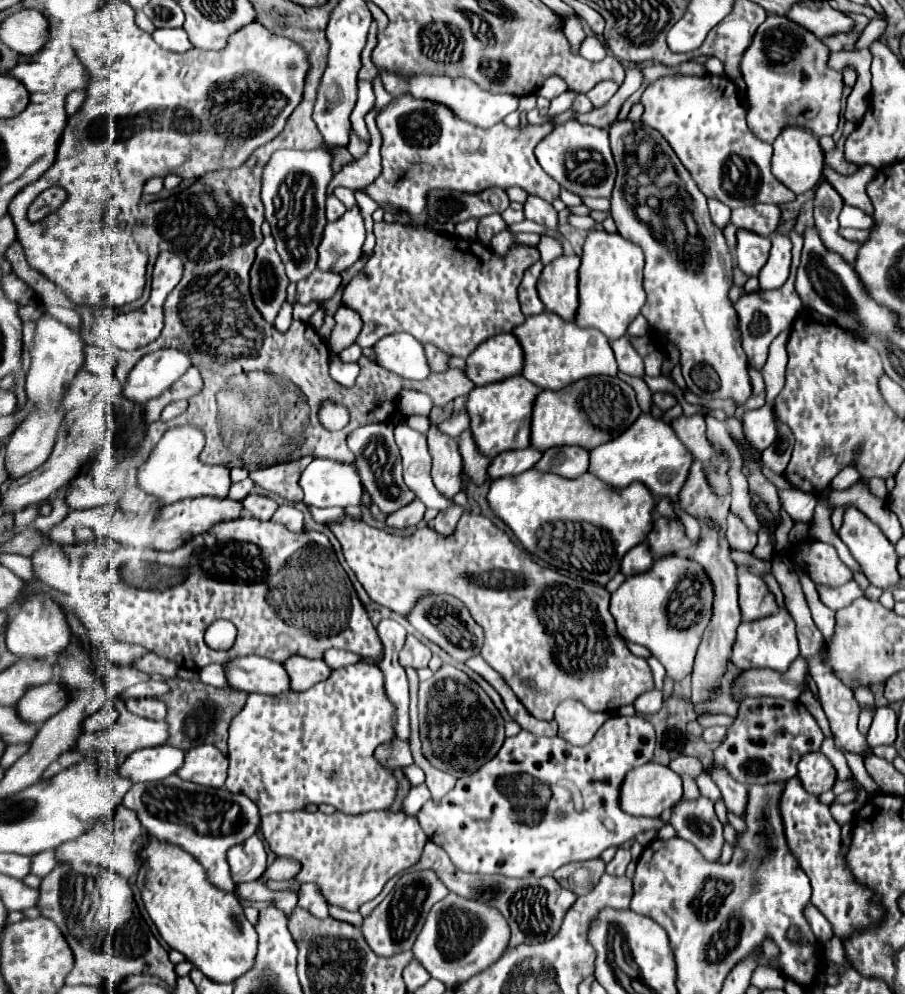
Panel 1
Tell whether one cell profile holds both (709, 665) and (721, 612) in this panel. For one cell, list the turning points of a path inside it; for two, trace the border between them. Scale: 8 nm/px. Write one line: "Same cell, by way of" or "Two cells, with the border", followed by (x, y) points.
Same cell, by way of (714, 640)

